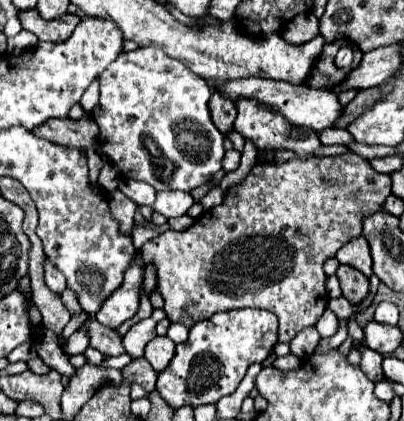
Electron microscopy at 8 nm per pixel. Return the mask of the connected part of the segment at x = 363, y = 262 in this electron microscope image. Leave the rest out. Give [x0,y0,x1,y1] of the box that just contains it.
[335,236,371,276]

